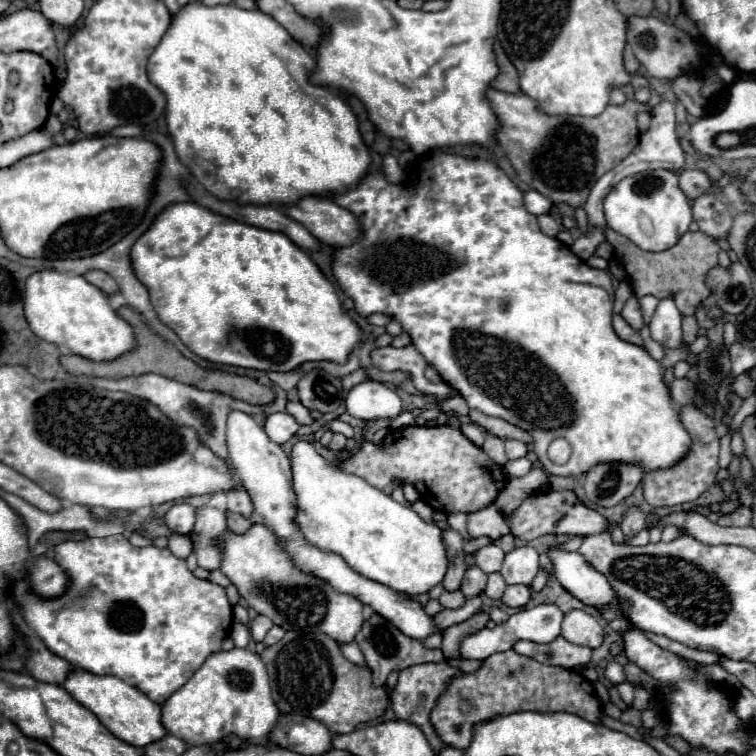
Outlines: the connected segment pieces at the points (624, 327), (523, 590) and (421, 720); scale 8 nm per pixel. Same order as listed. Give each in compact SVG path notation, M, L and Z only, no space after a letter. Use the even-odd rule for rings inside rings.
M619 314L613 316L613 330L615 330L617 336L619 336L621 340L625 340L625 342L631 342L631 344L637 344L637 346L643 344L639 332L633 330L633 328L631 328L631 326L629 326L629 324L619 316Z
M513 584L513 586L507 586L503 596L501 596L501 602L507 604L507 606L513 606L513 608L521 608L529 602L531 598L531 592L527 586L521 586L521 584Z
M439 662L439 664L417 664L417 666L413 666L413 668L405 668L405 670L399 672L399 682L397 682L397 686L393 688L393 692L391 692L391 706L393 706L395 716L397 716L399 720L409 720L409 722L417 724L417 726L425 732L429 744L433 746L433 750L435 750L437 754L441 752L443 744L441 744L441 740L437 738L437 734L433 732L433 726L429 724L429 712L431 712L433 704L437 702L437 696L445 690L445 684L447 684L453 676L457 676L457 674L461 674L461 672L459 672L457 668L445 664L445 662Z

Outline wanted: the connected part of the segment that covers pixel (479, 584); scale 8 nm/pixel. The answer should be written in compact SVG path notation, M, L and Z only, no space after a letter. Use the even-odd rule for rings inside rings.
M469 566L461 582L461 592L465 596L477 596L485 590L485 584L487 584L487 574L477 566Z

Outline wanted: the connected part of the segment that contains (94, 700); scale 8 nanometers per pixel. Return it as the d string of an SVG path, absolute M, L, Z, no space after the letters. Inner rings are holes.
M71 670L63 682L63 688L73 696L73 700L91 710L111 734L135 748L143 748L167 734L165 728L157 724L157 704L117 676L97 676L87 670Z

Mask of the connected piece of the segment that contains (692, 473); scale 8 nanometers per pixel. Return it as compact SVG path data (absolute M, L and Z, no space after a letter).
M687 404L679 410L679 420L685 426L685 430L691 436L691 448L689 452L671 468L665 470L651 470L643 476L643 494L645 500L651 506L677 506L683 502L697 500L699 494L703 494L707 488L715 484L717 472L719 472L719 436L715 432L715 422L711 416L701 412L699 408Z

